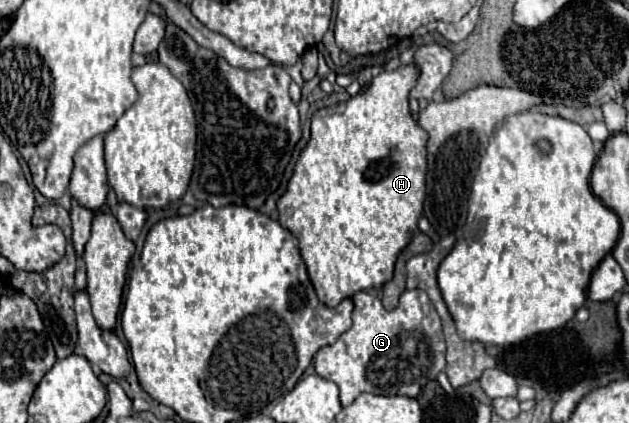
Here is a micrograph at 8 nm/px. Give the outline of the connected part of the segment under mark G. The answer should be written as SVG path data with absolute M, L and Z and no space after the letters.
M420 289L404 291L404 293L402 293L402 297L400 297L400 305L398 305L396 309L392 309L392 311L386 311L386 309L382 307L380 299L378 299L378 297L368 295L366 291L356 293L356 295L352 297L352 303L354 303L354 311L352 311L352 319L354 319L354 323L352 323L352 327L350 327L348 331L344 331L344 333L336 339L336 343L332 343L332 345L328 345L328 347L322 347L322 349L316 353L316 357L314 357L316 373L318 373L320 377L324 377L324 379L334 381L334 383L340 387L340 403L342 403L344 407L346 407L346 405L350 405L350 403L352 403L360 393L374 393L374 395L406 395L406 397L416 399L416 395L420 393L420 389L422 389L428 381L436 379L436 377L438 377L438 373L440 373L440 371L444 371L444 365L446 365L446 363L444 363L446 343L444 343L444 349L442 349L442 327L440 327L440 319L438 319L438 313L434 311L434 305L432 305L432 303L430 303L430 299L428 299L428 295L426 295L424 291L420 291Z

